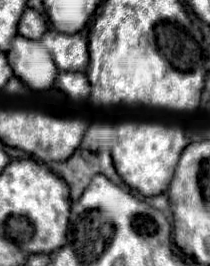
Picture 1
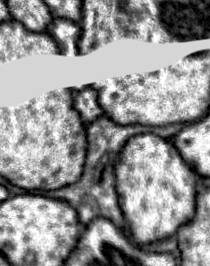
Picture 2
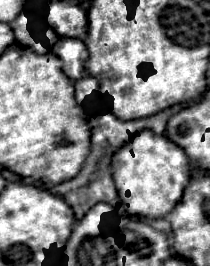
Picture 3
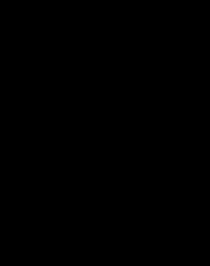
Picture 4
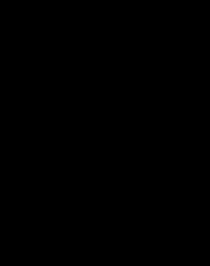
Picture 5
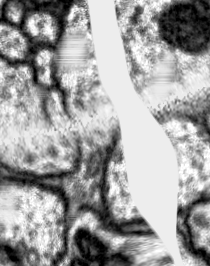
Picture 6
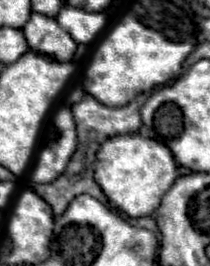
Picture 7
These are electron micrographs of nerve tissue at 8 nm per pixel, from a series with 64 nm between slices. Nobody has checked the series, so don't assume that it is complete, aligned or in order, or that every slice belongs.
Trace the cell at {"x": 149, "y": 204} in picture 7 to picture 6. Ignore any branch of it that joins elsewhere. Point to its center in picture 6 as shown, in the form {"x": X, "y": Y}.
{"x": 183, "y": 168}

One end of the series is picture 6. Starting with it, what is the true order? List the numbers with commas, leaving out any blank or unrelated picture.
6, 2, 3, 1, 7

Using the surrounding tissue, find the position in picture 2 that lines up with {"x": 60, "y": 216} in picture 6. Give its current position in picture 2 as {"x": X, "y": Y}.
{"x": 70, "y": 220}

